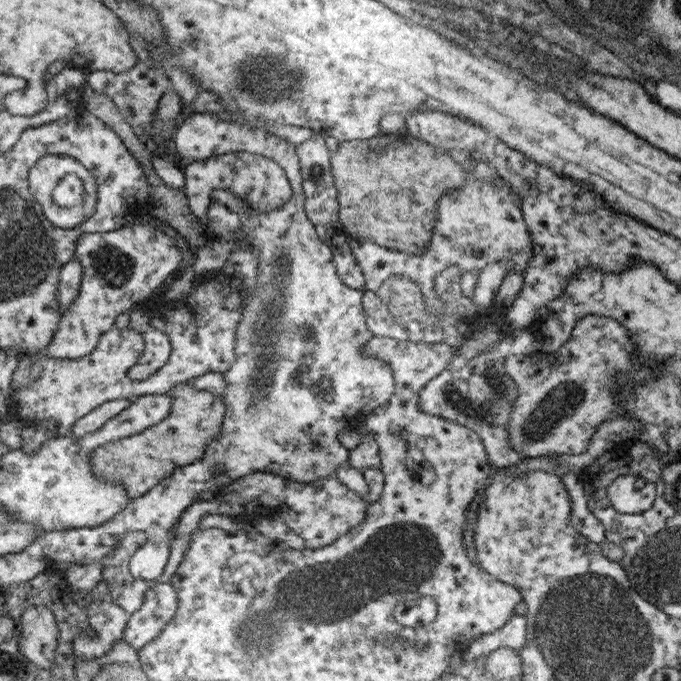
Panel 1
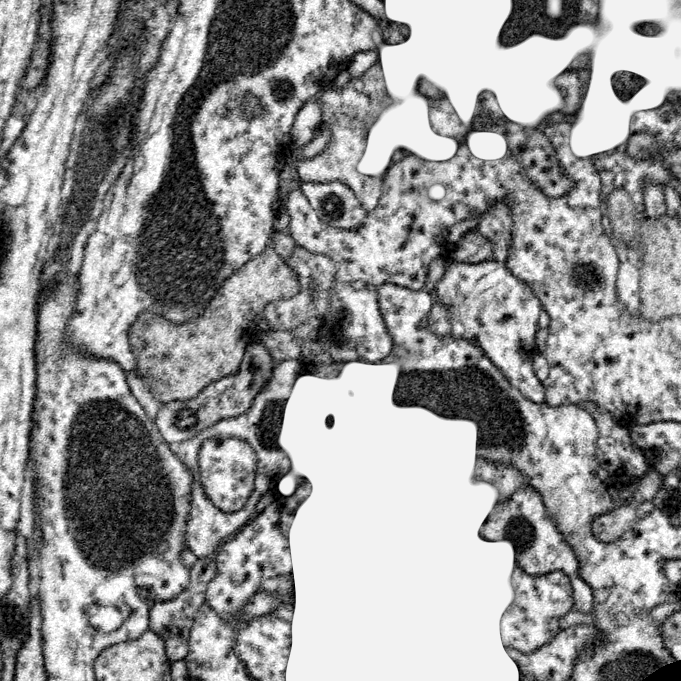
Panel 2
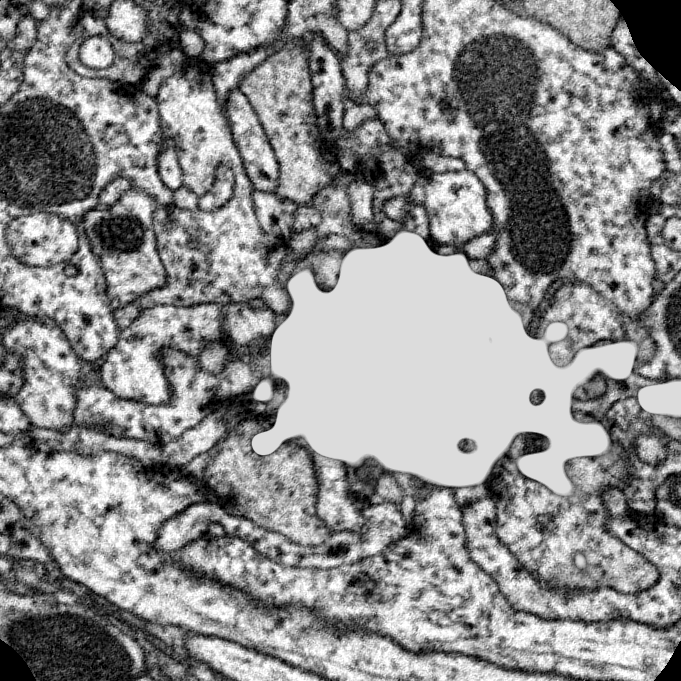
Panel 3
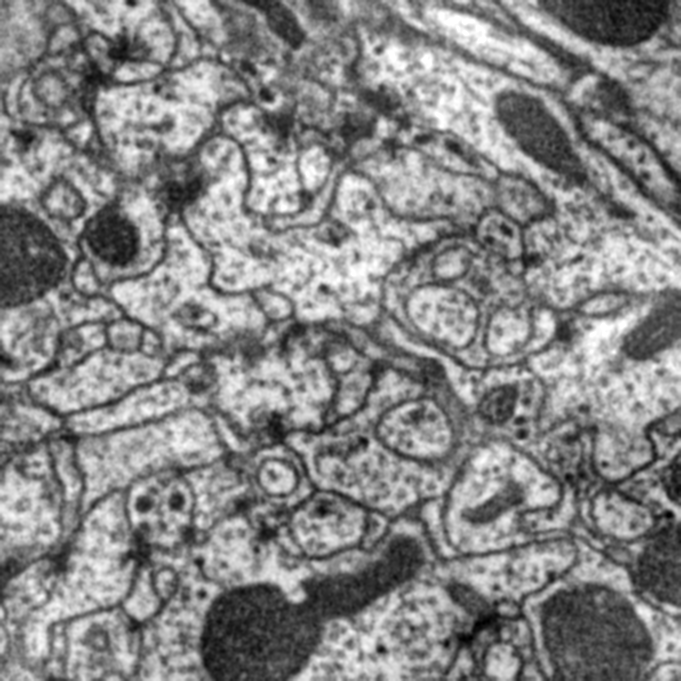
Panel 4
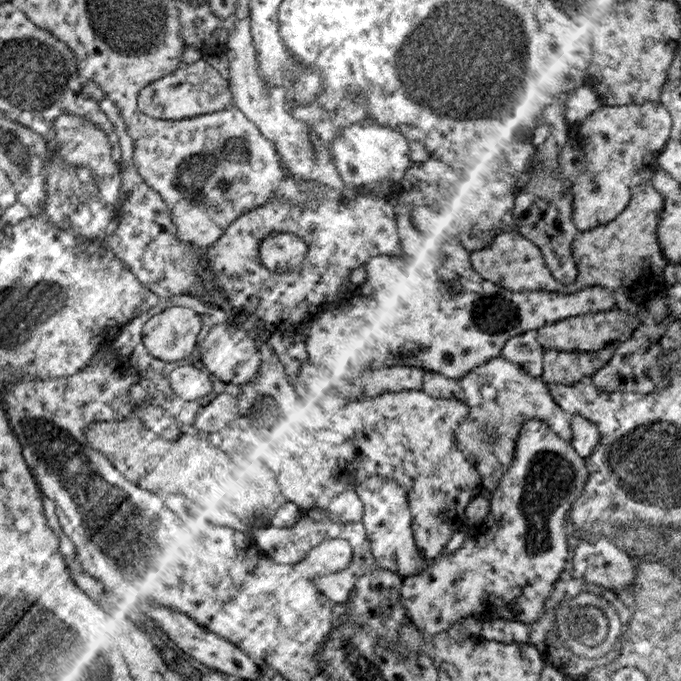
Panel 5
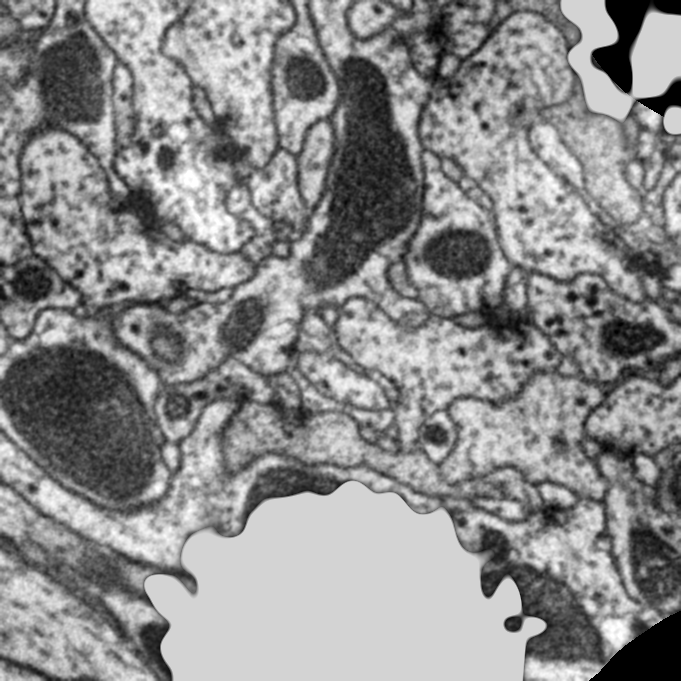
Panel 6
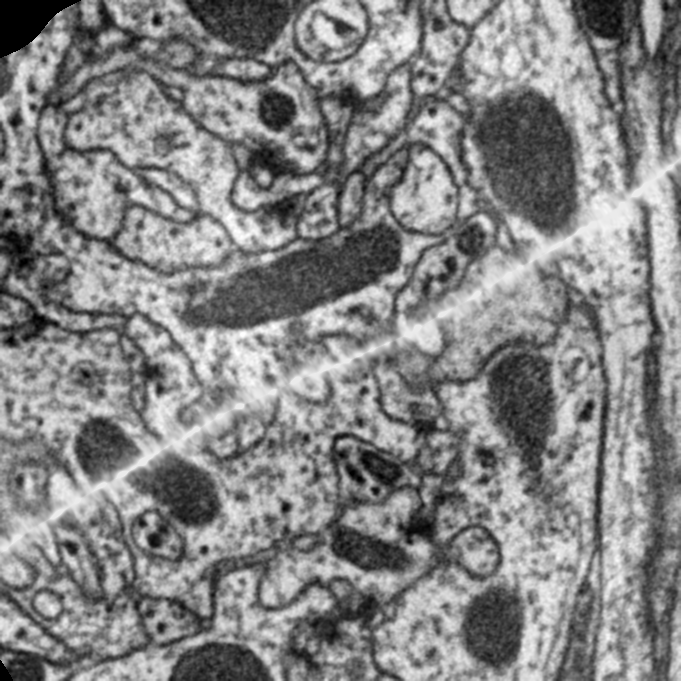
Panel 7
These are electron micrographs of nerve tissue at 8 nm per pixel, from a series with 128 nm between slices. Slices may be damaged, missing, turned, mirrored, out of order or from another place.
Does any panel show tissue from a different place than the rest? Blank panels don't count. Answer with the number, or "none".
none

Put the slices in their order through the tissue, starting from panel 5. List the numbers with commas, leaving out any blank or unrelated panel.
5, 4, 3, 1, 7, 2, 6

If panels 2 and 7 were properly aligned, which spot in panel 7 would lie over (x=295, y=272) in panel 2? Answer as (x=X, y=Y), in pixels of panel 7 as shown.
(x=405, y=395)

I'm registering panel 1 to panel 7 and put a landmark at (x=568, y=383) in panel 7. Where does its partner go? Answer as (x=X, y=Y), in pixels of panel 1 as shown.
(x=490, y=171)

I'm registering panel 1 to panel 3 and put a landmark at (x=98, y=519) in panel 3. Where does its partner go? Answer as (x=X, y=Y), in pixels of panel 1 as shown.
(x=304, y=43)

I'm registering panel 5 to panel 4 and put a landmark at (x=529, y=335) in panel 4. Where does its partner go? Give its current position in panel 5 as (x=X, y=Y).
(x=149, y=322)

